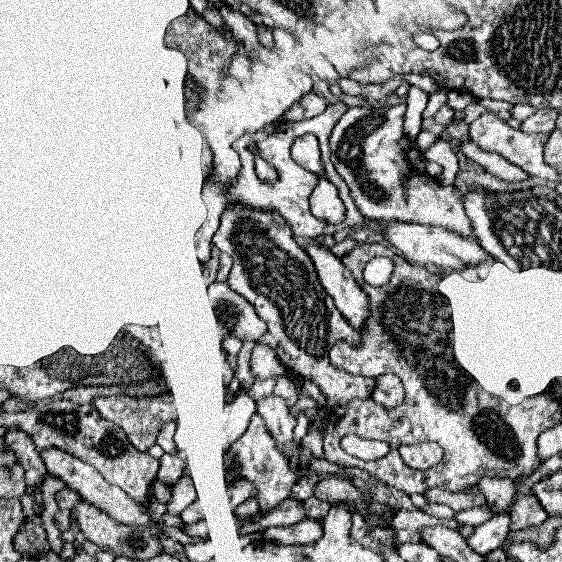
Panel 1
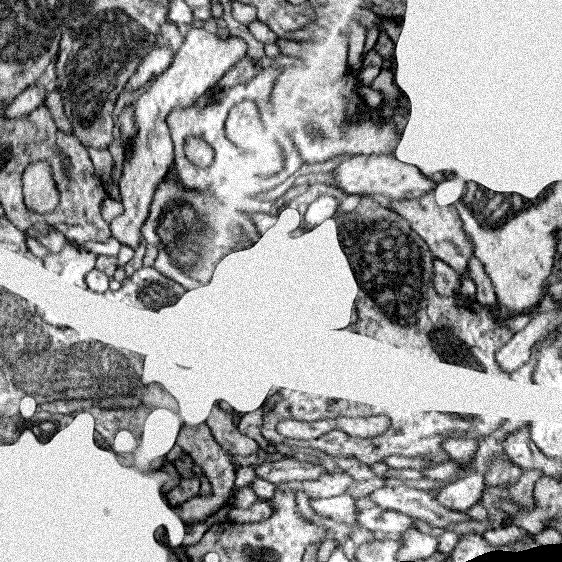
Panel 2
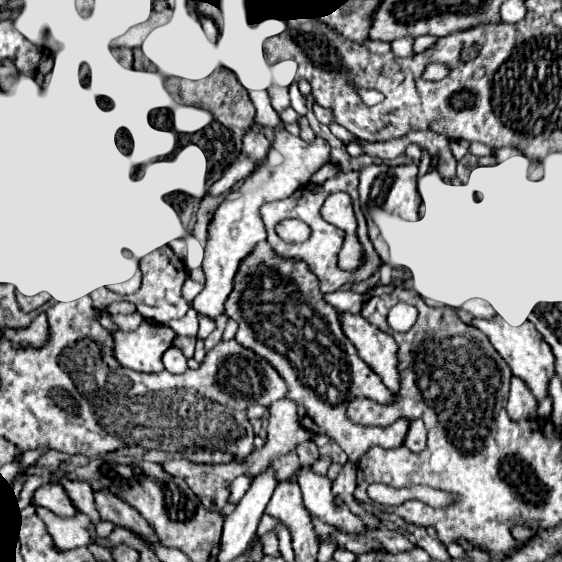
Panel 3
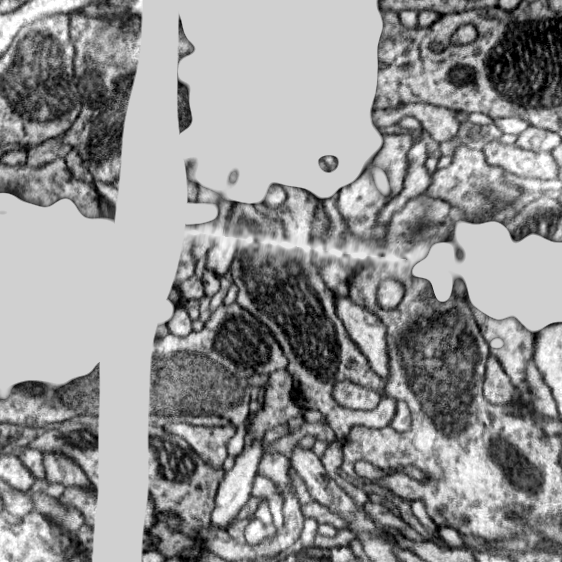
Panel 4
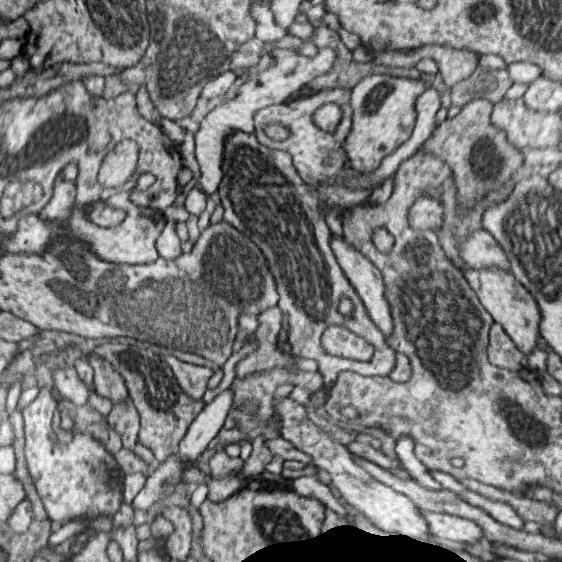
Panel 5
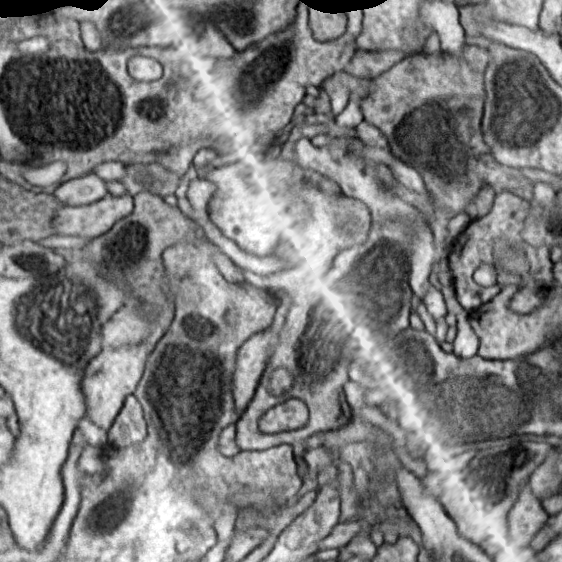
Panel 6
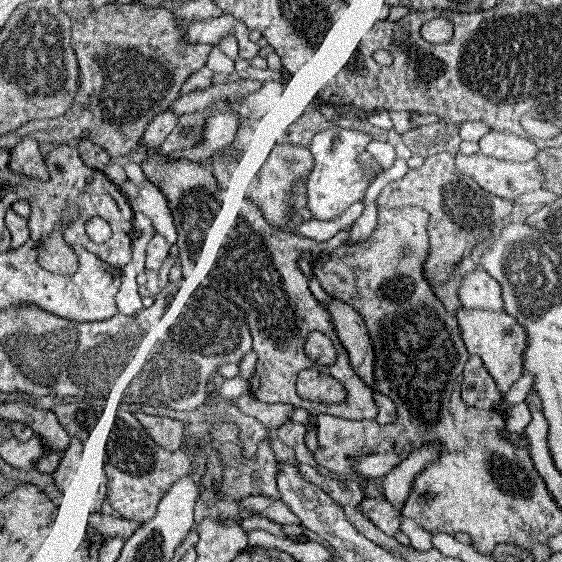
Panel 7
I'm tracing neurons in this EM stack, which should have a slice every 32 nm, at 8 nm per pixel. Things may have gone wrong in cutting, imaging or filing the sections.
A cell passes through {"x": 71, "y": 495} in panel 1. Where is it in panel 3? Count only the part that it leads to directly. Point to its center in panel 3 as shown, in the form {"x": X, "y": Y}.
{"x": 125, "y": 557}

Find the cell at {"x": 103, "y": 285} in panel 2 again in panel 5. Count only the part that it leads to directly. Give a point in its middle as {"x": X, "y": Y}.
{"x": 168, "y": 246}

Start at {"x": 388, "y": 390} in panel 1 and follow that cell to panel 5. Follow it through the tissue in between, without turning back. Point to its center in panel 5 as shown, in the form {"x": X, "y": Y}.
{"x": 403, "y": 372}

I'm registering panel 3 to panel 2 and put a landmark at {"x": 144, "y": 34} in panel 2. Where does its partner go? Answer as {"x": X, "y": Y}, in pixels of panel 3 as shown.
{"x": 233, "y": 139}

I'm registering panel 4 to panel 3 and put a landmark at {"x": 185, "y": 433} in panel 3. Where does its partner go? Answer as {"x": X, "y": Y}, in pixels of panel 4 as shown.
{"x": 185, "y": 395}

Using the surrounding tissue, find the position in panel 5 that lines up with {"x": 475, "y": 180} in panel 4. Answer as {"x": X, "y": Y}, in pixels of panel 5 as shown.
{"x": 475, "y": 140}

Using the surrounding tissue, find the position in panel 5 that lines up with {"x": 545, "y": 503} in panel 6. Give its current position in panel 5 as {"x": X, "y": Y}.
{"x": 110, "y": 404}

